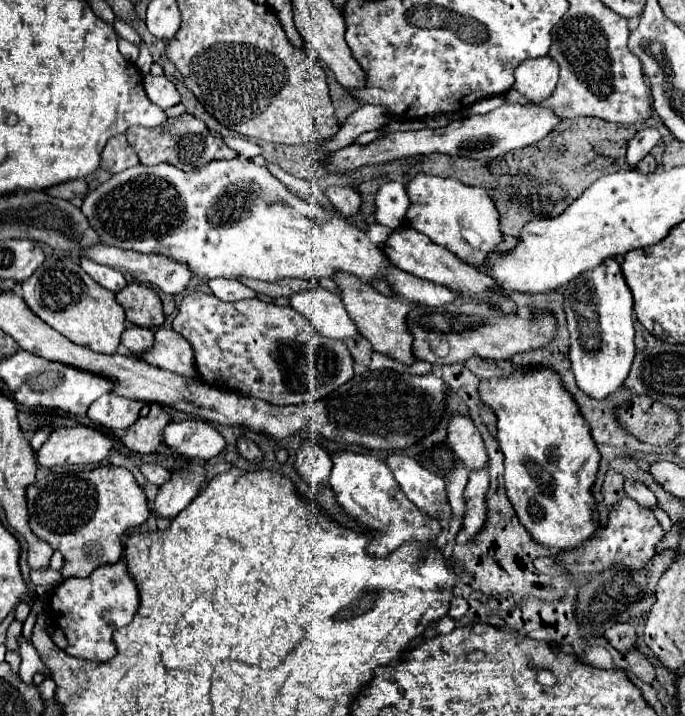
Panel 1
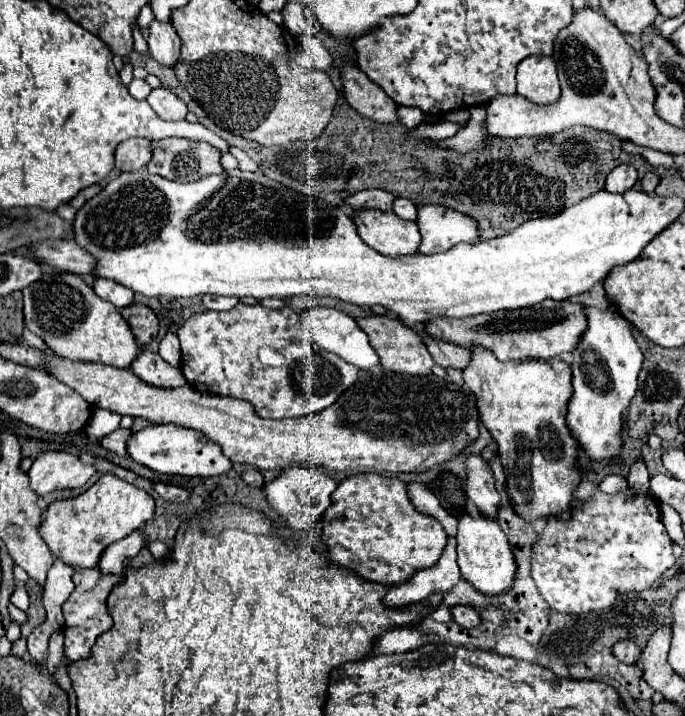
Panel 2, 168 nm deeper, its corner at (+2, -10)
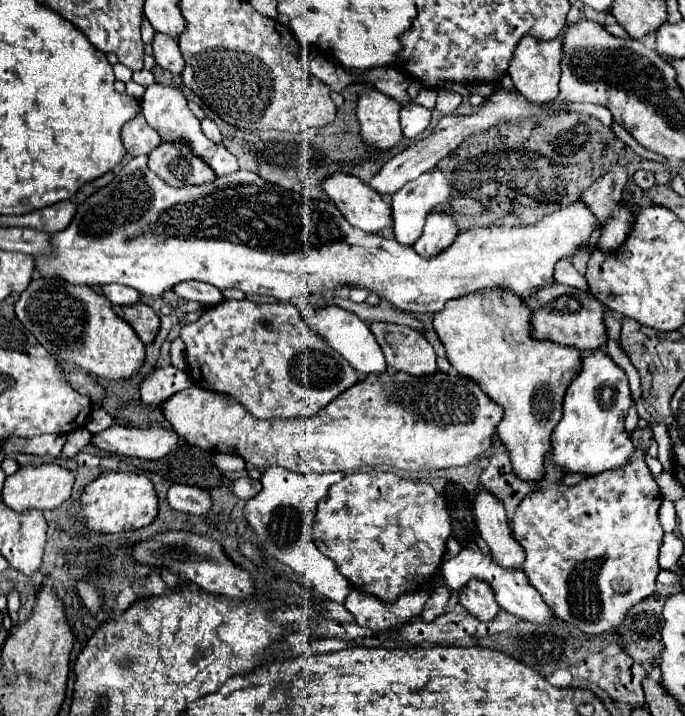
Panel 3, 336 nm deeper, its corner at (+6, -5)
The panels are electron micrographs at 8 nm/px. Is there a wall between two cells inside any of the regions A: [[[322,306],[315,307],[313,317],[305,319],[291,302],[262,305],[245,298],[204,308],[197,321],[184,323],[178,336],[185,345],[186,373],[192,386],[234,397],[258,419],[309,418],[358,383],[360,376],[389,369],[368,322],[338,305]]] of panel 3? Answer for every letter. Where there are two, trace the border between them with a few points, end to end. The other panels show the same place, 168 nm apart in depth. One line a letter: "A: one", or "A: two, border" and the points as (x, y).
A: two, border (304, 319), (305, 323), (330, 347), (336, 350), (360, 375)

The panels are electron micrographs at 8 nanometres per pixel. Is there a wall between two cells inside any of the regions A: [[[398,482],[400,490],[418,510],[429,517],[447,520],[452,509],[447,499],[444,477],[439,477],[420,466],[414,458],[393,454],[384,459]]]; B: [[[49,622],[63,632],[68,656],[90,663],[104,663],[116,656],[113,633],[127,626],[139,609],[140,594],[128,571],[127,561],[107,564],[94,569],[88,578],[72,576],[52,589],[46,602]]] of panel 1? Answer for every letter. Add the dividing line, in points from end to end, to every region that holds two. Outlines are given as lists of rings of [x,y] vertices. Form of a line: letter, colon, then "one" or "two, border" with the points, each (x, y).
A: one
B: one

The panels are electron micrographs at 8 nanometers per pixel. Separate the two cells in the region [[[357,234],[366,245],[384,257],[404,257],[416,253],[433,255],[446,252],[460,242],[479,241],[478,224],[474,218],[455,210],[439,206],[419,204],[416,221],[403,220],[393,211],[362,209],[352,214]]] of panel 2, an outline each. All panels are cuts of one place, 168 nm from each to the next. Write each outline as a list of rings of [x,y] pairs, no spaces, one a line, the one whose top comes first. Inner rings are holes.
[[[419,204],[416,224],[421,236],[420,254],[433,255],[460,242],[479,241],[474,218],[443,206]]]
[[[362,209],[352,214],[357,234],[384,257],[418,253],[421,236],[416,221],[403,220],[393,211]]]

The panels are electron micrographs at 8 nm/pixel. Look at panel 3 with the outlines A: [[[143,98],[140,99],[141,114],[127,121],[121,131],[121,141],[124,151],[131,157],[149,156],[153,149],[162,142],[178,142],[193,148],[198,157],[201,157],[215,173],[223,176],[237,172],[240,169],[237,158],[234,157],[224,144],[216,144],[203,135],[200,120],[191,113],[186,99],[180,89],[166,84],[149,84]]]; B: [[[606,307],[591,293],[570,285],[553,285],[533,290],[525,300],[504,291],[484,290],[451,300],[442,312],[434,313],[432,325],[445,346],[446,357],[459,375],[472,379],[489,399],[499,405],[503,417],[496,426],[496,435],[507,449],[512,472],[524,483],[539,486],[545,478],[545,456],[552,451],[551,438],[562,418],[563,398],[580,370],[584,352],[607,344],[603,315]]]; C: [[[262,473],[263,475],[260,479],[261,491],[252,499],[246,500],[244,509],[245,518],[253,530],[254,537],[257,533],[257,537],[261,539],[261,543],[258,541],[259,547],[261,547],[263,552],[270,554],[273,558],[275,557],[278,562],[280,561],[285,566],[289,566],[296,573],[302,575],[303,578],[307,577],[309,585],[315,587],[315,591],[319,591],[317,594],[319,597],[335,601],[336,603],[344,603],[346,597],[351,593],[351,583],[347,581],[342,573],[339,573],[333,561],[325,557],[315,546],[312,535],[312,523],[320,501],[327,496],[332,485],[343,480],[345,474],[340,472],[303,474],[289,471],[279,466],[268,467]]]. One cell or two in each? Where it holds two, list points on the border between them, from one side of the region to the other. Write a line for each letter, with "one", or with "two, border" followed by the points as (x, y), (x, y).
A: two, border (142, 113), (146, 122), (162, 141)
B: two, border (523, 300), (524, 307), (529, 312), (529, 334), (534, 339), (570, 345), (582, 353)
C: one

